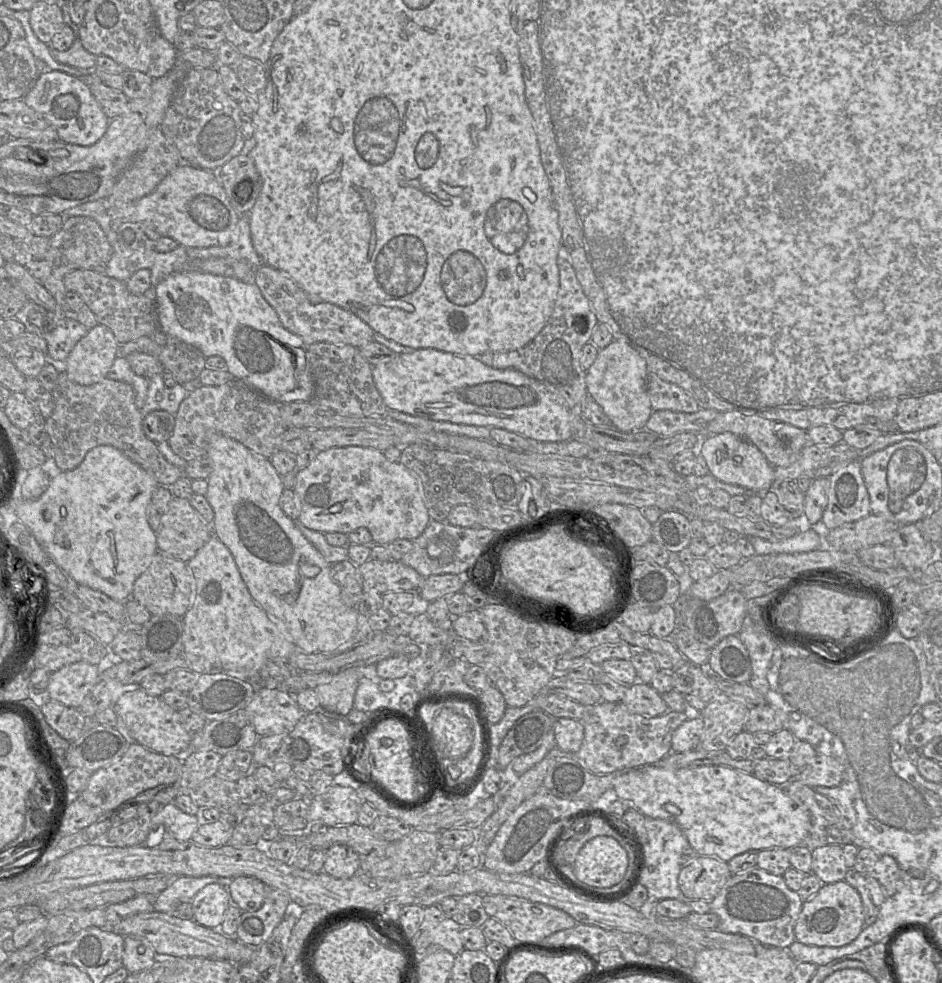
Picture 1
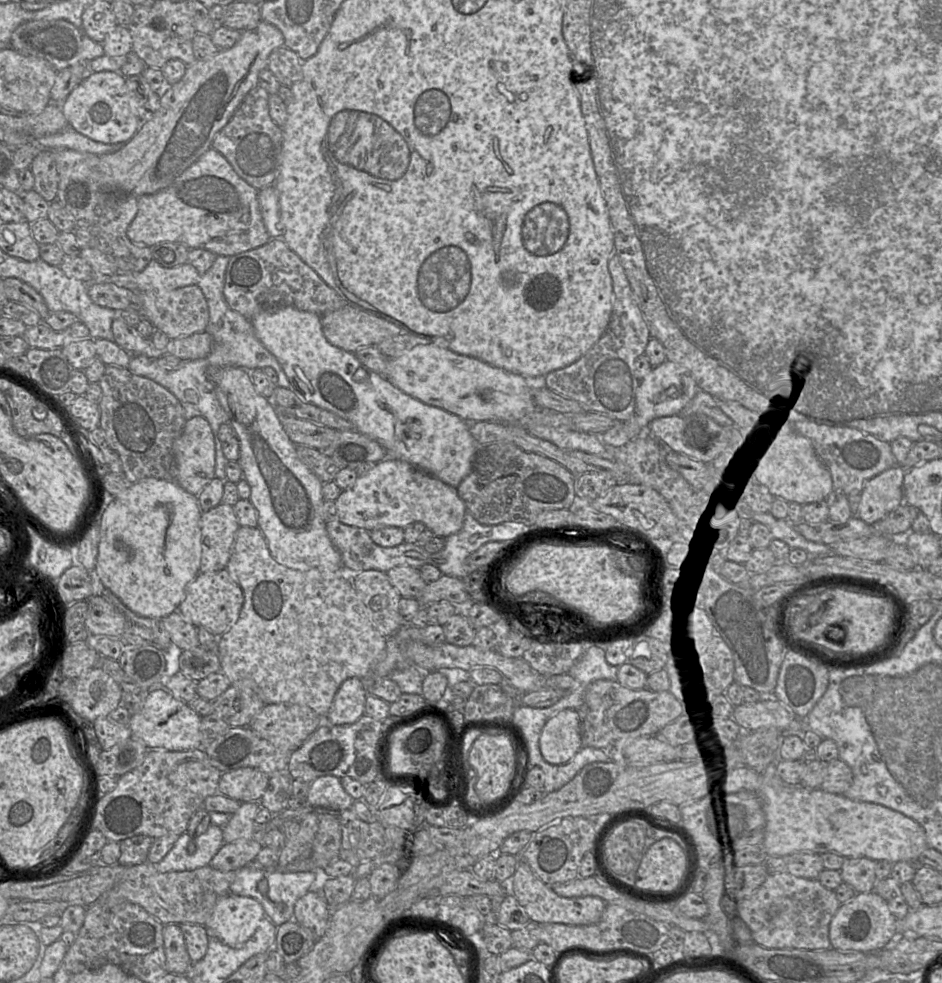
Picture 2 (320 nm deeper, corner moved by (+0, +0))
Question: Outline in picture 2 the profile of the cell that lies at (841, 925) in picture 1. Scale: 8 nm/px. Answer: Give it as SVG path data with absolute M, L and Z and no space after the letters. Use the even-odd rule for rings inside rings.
M876 892L858 893L848 903L841 904L831 919L829 939L831 948L860 952L877 952L891 945L899 934L899 920L890 912L886 901Z

